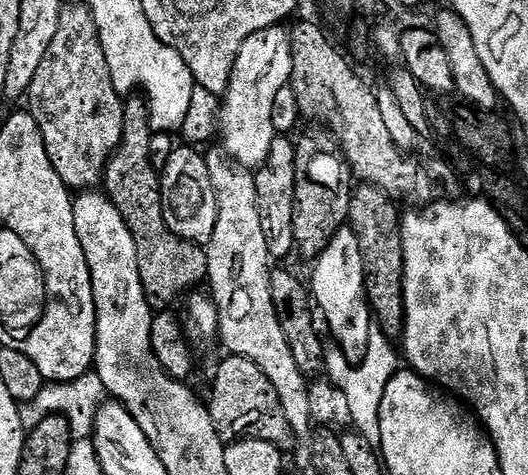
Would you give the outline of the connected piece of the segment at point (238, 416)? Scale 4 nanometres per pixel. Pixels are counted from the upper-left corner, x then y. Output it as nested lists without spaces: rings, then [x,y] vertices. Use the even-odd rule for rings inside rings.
[[[227,354],[225,358],[214,375],[208,398],[212,425],[223,444],[237,443],[239,439],[255,439],[268,441],[283,453],[289,452],[289,447],[296,442],[296,436],[288,425],[288,417],[284,417],[280,397],[276,397],[276,389],[272,389],[268,377],[264,377],[259,367],[244,357]]]

